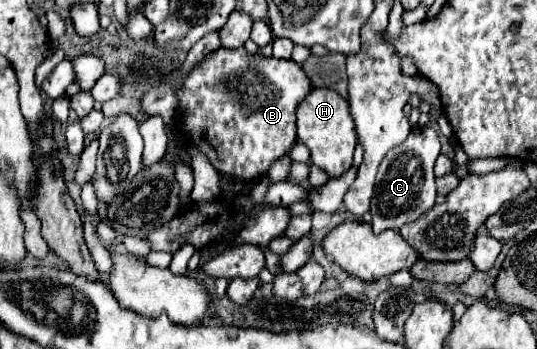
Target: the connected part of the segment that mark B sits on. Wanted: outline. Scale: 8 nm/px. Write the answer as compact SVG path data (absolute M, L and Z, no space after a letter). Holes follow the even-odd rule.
M219 48L211 56L207 56L183 82L179 90L179 112L183 122L183 132L187 136L187 144L197 146L211 164L225 176L245 178L247 182L267 174L269 166L285 156L295 142L295 110L299 102L311 92L311 80L303 72L303 68L293 60L277 60L277 58L261 58L259 54L249 54L247 50L223 50ZM261 80L269 88L261 88Z

